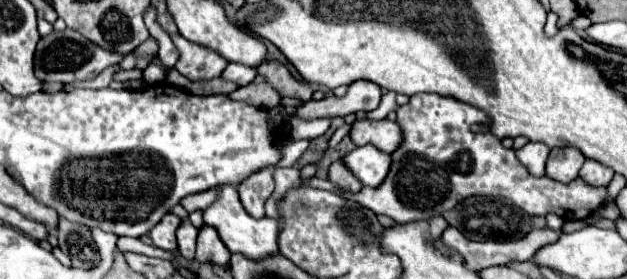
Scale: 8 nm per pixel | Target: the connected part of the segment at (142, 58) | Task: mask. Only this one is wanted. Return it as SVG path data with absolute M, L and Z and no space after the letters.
M150 37L136 49L136 69L144 71L156 55L158 55L158 41L154 37Z

